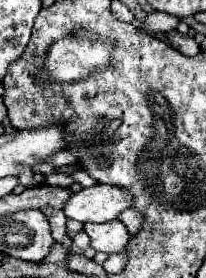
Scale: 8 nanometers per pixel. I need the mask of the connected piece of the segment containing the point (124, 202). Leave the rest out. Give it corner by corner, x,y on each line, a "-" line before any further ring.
94,184
90,188
82,188
80,192
72,194
64,206
66,218
86,222
110,222
118,218
118,214
130,208
132,196
128,190

